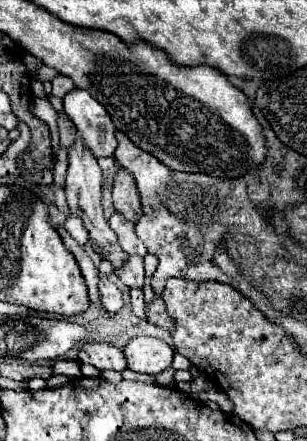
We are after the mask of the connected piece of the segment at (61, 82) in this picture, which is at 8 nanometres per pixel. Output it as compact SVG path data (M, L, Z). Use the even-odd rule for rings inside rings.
M58 75L56 79L52 79L52 95L56 95L56 97L64 97L66 93L70 93L74 89L76 89L76 85L66 75Z

